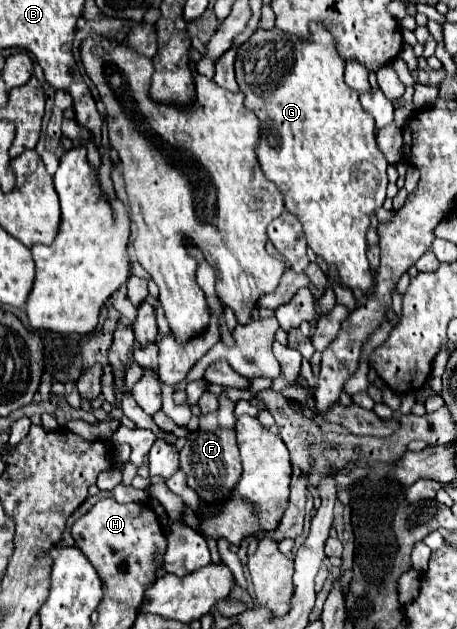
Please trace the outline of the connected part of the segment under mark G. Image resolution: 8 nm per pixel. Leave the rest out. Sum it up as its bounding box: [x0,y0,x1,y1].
[236,24,386,294]

